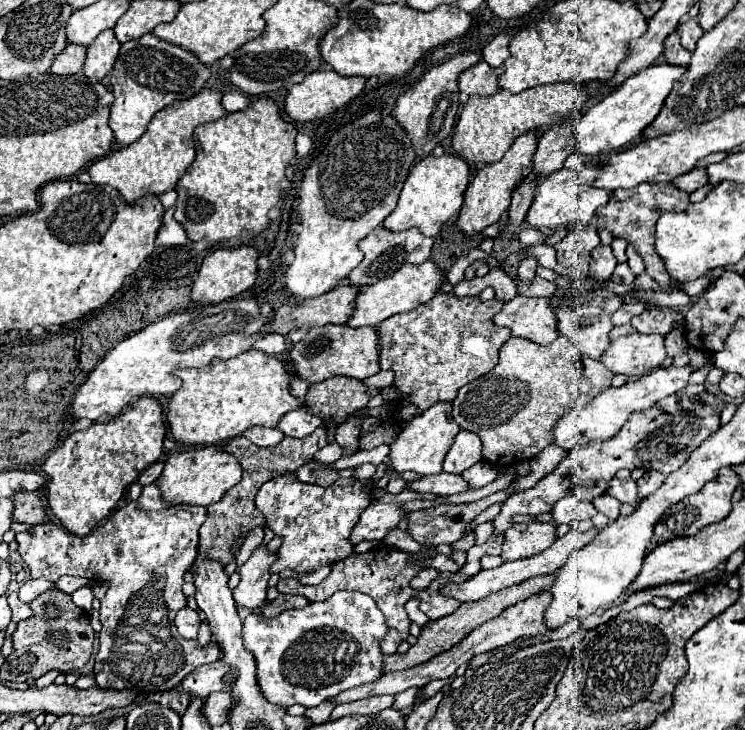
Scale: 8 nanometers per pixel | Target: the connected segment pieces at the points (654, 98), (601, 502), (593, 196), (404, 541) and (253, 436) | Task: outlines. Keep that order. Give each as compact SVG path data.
M662 64L662 66L648 66L646 70L640 70L638 74L626 78L620 84L620 88L616 88L604 100L588 108L588 112L578 120L576 132L574 132L576 150L584 156L600 156L630 144L658 116L666 96L672 90L672 84L684 74L684 70L686 70L684 66Z
M604 494L604 496L600 496L600 498L596 498L594 502L592 502L594 506L596 506L596 510L598 512L602 512L608 520L614 520L618 514L620 514L620 502L616 500L616 498L612 498L612 496L608 496L608 494Z
M585 165L579 174L566 168L552 172L548 178L544 178L538 184L534 202L526 214L526 222L534 228L558 228L558 226L568 226L568 224L570 226L580 224L580 228L586 228L590 220L594 218L594 212L600 206L606 206L608 198L612 196L612 192L600 190L594 186L593 182L600 172L601 169L597 165Z
M394 528L392 534L388 534L384 538L384 544L388 546L394 546L394 548L400 548L400 550L410 550L410 552L422 552L424 550L424 544L416 542L414 538L410 538L406 532L402 532L400 528Z
M258 426L246 430L244 436L258 446L274 446L284 438L284 434L278 428L258 428Z

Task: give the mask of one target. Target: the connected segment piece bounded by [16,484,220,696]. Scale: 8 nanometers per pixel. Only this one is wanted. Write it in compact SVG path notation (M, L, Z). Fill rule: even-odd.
M150 484L142 490L140 500L120 506L88 536L74 536L54 522L36 524L26 532L16 534L16 540L20 544L18 552L26 562L32 578L42 576L56 582L60 576L72 574L91 582L108 582L108 592L102 598L100 608L100 650L94 664L94 678L100 688L140 690L140 694L148 696L160 690L176 688L188 672L220 658L220 648L216 648L214 642L204 648L196 648L196 640L180 638L172 622L172 606L186 606L186 594L182 592L184 574L190 570L198 556L198 530L206 522L206 518L208 514L204 506L168 506L160 494L158 484Z

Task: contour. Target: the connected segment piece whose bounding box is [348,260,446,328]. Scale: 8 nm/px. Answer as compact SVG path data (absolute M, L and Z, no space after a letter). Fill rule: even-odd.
M428 260L424 264L416 264L416 266L402 266L392 276L372 284L372 286L362 288L362 292L356 300L356 312L348 320L348 326L356 326L356 328L358 326L378 326L380 322L384 322L386 318L390 318L394 314L410 312L418 304L428 302L444 282L446 282L446 276L434 260Z

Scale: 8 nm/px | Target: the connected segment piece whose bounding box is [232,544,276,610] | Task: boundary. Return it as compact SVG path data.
M258 546L254 554L248 558L244 566L238 568L240 572L240 584L232 592L236 604L256 610L266 602L266 590L268 590L268 578L270 578L270 564L274 562L276 554L270 554L266 546Z

